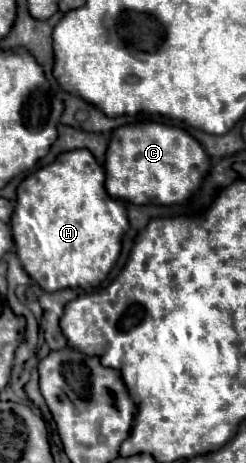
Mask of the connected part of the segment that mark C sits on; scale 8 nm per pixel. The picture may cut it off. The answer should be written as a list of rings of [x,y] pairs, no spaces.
[[[140,121],[132,125],[122,125],[112,133],[104,169],[106,169],[106,189],[114,199],[134,205],[174,205],[188,201],[190,195],[200,187],[204,175],[210,171],[210,161],[202,145],[184,129],[156,121]]]

